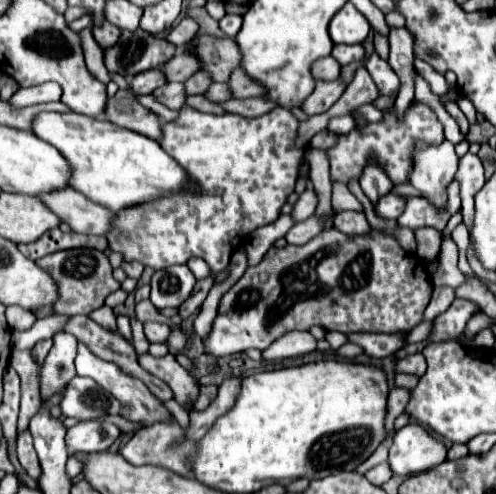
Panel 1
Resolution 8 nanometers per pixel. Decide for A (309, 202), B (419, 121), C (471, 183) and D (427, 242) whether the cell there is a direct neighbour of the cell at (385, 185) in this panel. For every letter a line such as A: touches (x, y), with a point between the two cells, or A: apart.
A: apart
B: touches (381, 167)
C: apart
D: apart

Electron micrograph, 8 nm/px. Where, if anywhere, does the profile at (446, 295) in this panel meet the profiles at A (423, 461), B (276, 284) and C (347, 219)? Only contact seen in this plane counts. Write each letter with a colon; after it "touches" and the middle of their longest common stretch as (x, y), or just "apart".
A: apart
B: touches (428, 303)
C: apart

